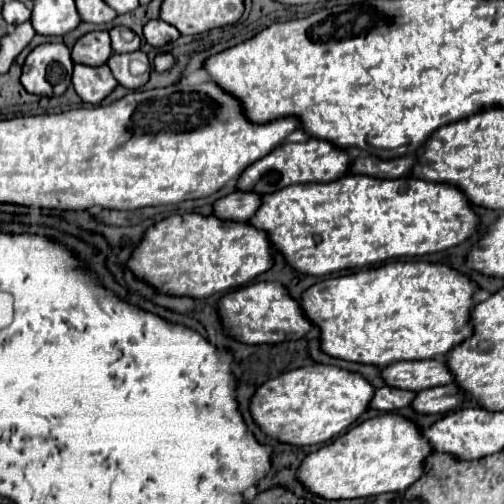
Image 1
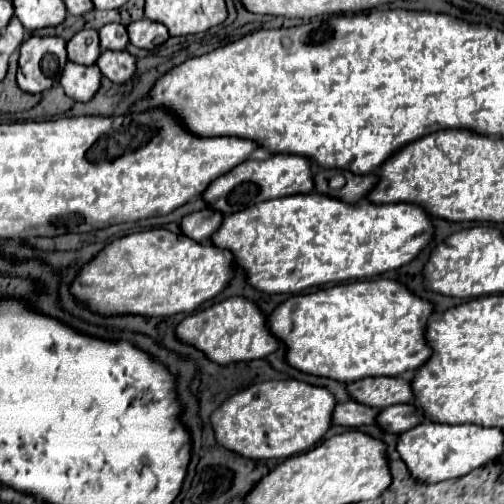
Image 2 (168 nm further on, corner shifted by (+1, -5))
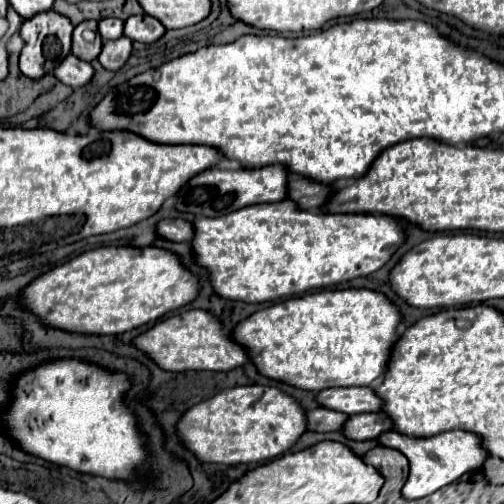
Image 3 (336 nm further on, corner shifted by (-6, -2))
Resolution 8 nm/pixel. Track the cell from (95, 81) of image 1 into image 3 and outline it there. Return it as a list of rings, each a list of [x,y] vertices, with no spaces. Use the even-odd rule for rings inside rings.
[[[68,55],[68,59],[64,59],[64,63],[60,63],[60,67],[56,67],[54,75],[64,85],[70,85],[72,89],[80,89],[80,87],[84,87],[92,81],[94,69],[92,69],[90,63],[78,59],[74,55]]]

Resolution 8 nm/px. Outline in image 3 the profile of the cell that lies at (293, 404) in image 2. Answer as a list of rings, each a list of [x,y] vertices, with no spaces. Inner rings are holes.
[[[246,385],[224,389],[194,405],[178,423],[184,445],[206,463],[256,463],[284,455],[308,431],[306,409],[278,387]]]

